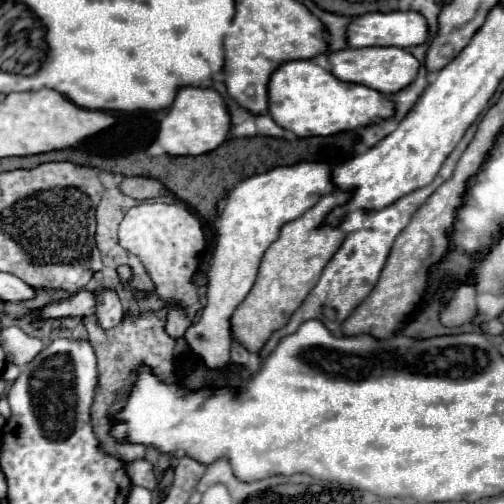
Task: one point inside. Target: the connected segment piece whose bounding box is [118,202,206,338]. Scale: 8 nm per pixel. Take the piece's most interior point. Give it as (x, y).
(165, 237)

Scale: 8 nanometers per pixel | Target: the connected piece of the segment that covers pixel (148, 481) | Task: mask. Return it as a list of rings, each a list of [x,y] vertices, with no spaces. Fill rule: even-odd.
[[[146,460],[130,462],[126,466],[126,474],[128,474],[130,482],[136,484],[136,486],[144,486],[148,490],[156,488],[156,478],[154,478],[154,472],[152,472],[152,466]]]

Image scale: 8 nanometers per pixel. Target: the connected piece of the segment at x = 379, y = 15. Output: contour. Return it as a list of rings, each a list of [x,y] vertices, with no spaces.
[[[368,12],[352,18],[346,28],[350,48],[400,46],[410,48],[426,40],[428,26],[422,14],[406,12]]]

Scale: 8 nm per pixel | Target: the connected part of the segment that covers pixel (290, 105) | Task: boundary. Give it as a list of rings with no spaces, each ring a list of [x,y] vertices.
[[[292,60],[280,64],[268,82],[268,112],[272,120],[292,130],[296,136],[330,136],[344,130],[368,126],[374,118],[390,118],[394,102],[362,84],[340,82],[328,70],[312,64],[310,60]]]

